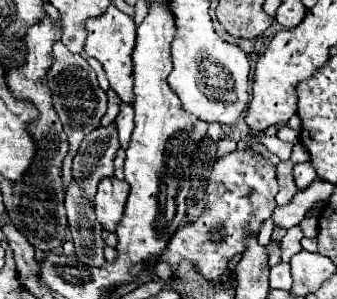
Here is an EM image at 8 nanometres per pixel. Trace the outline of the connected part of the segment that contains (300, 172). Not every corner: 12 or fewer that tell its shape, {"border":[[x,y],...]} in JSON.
{"border":[[310,161],[294,165],[294,181],[300,189],[308,187],[314,179]]}

